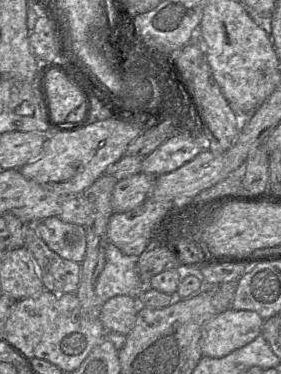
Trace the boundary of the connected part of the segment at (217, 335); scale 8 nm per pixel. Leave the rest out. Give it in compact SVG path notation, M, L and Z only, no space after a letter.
M224 311L204 325L202 356L222 358L249 344L261 334L264 322L255 311Z

